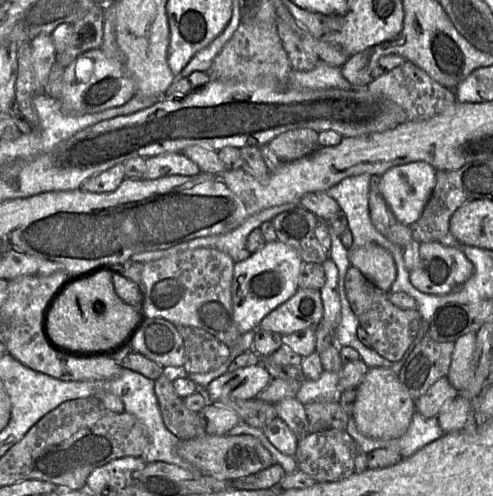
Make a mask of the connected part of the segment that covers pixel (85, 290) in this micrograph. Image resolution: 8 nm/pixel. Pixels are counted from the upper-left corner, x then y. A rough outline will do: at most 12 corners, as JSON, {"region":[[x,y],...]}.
{"region":[[111,269],[72,284],[47,328],[59,344],[106,348],[137,321]]}

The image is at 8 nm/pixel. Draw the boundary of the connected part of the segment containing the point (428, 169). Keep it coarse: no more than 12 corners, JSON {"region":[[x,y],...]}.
{"region":[[427,162],[393,166],[376,177],[400,223],[420,217],[435,186]]}

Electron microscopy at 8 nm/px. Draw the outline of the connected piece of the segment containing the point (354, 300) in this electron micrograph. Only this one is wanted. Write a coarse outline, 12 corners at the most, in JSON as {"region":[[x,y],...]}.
{"region":[[353,266],[345,292],[371,349],[402,360],[422,326]]}

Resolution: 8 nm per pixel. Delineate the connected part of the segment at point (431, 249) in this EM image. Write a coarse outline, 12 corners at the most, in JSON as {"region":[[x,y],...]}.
{"region":[[420,243],[409,280],[426,294],[459,289],[474,266],[457,248]]}

